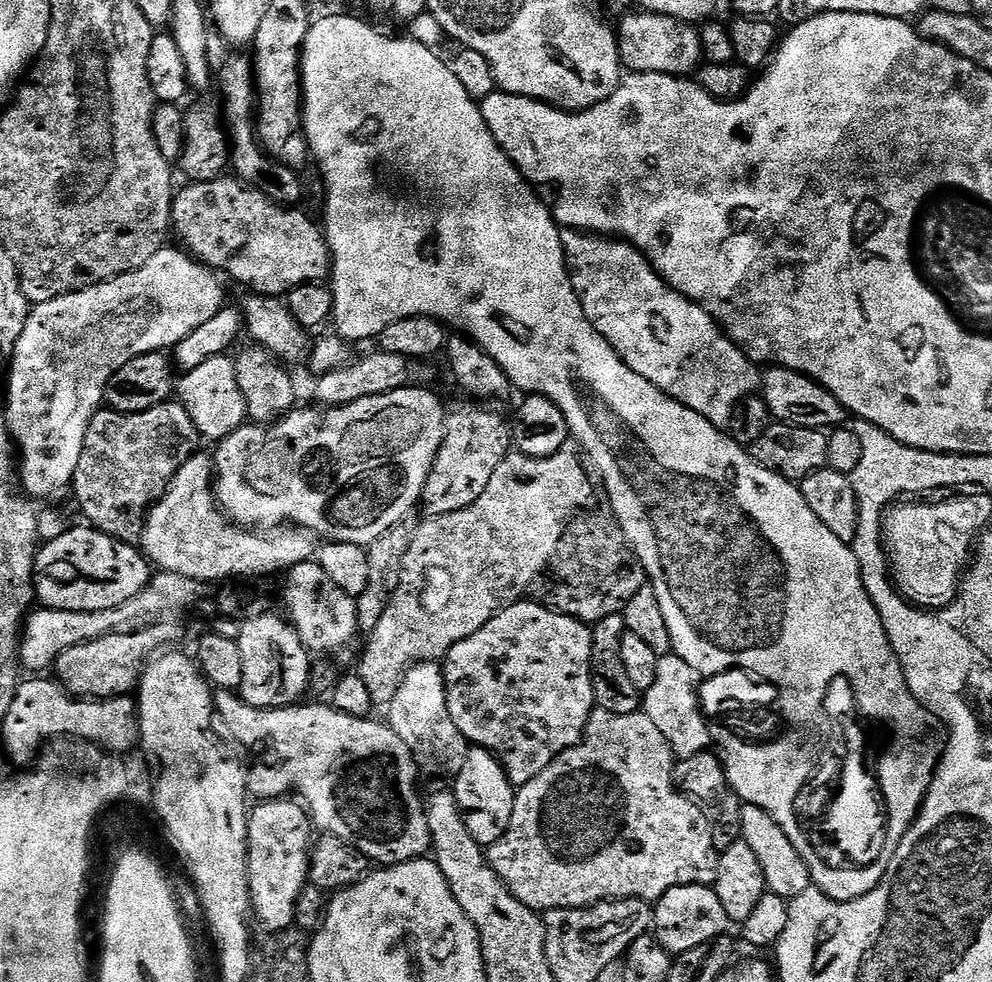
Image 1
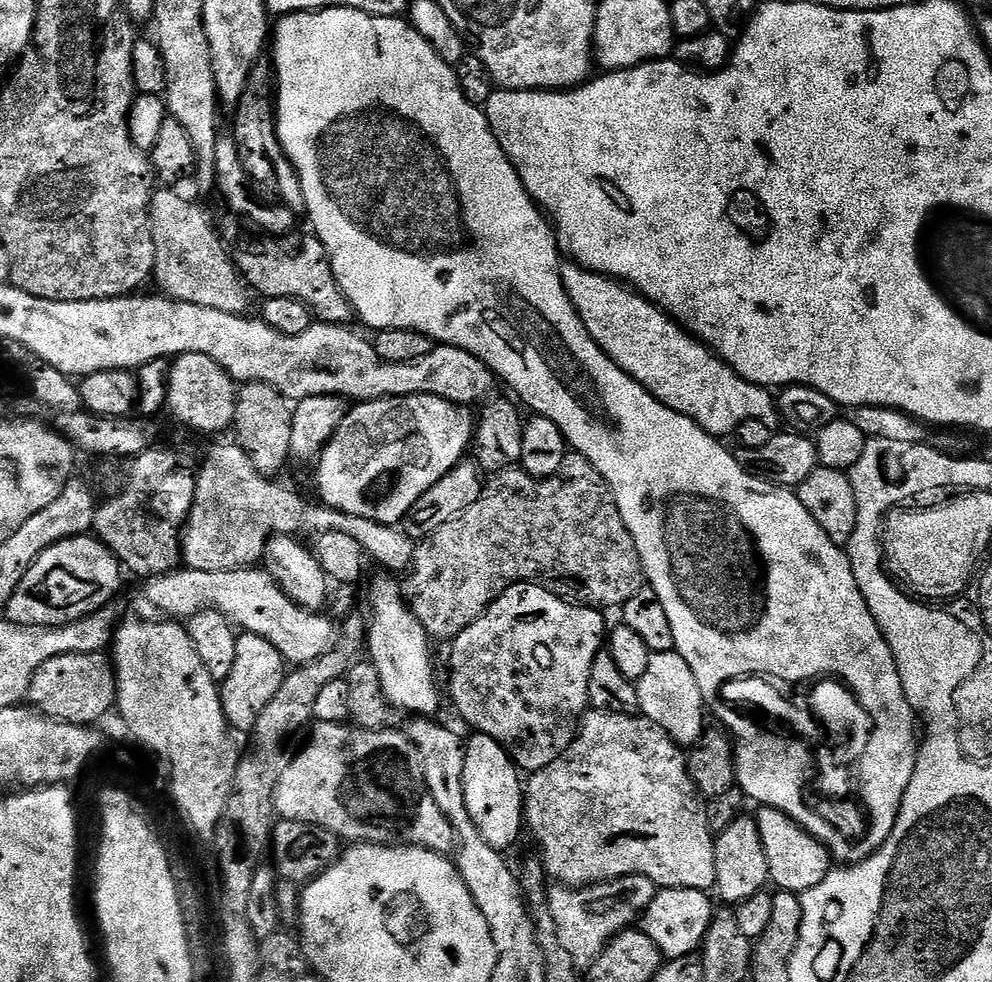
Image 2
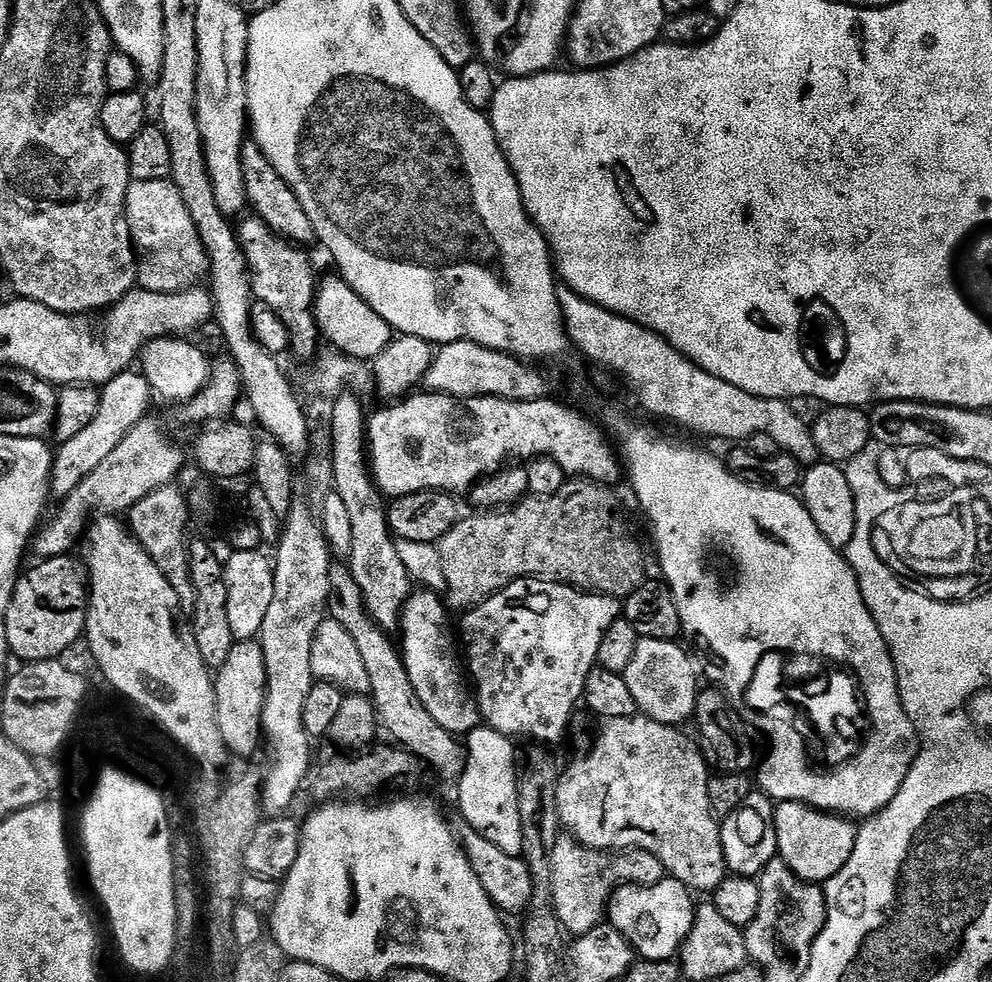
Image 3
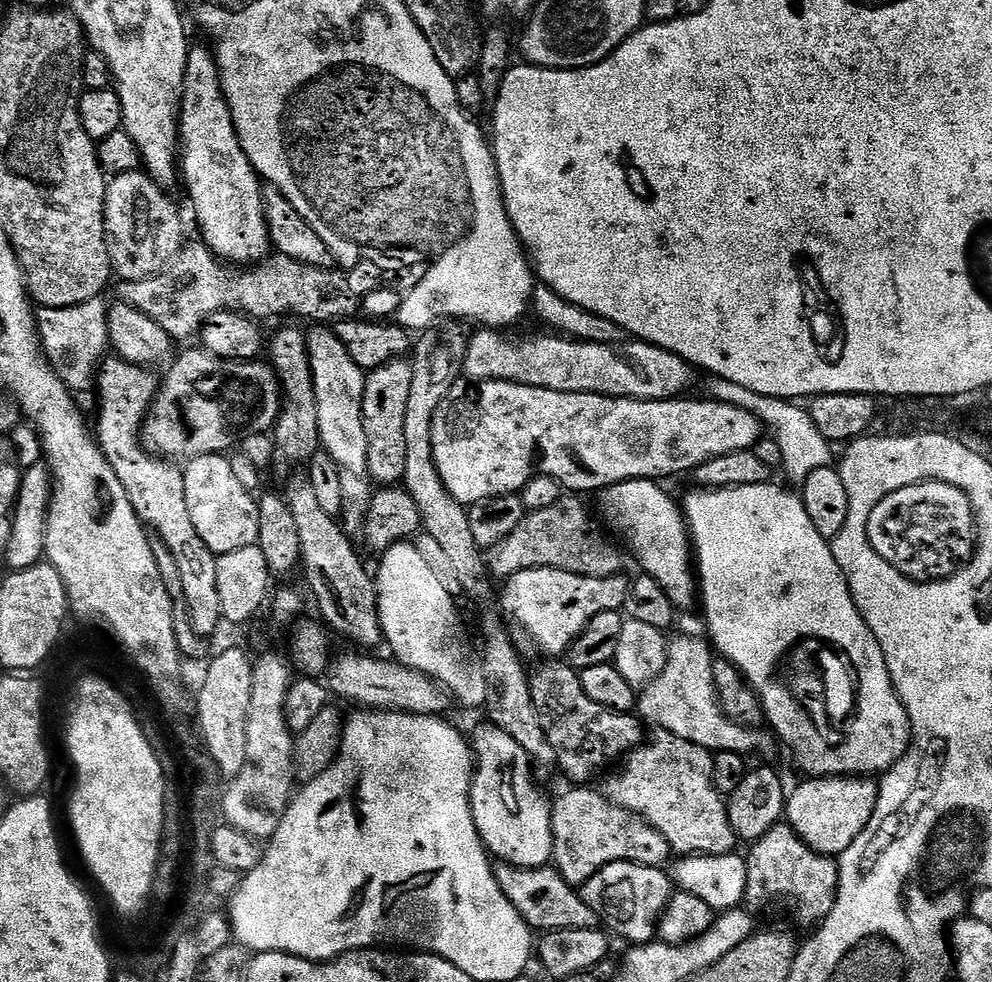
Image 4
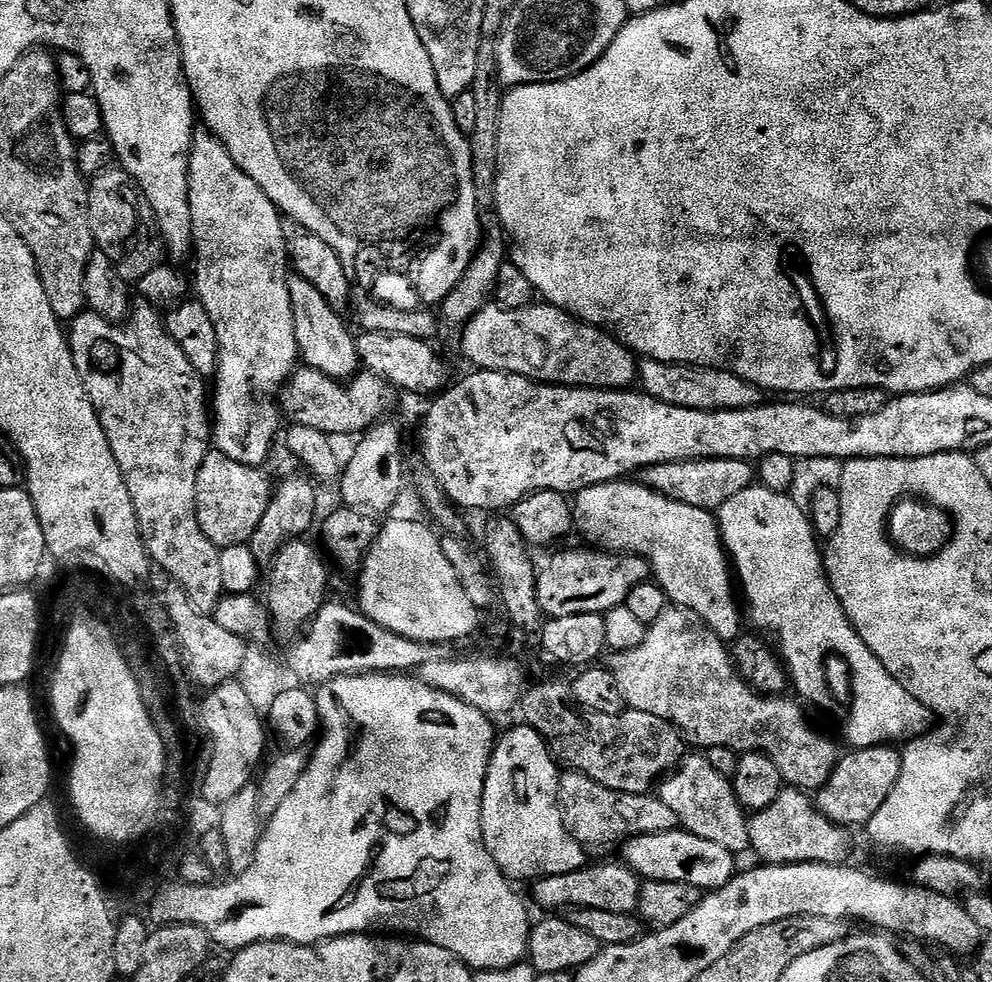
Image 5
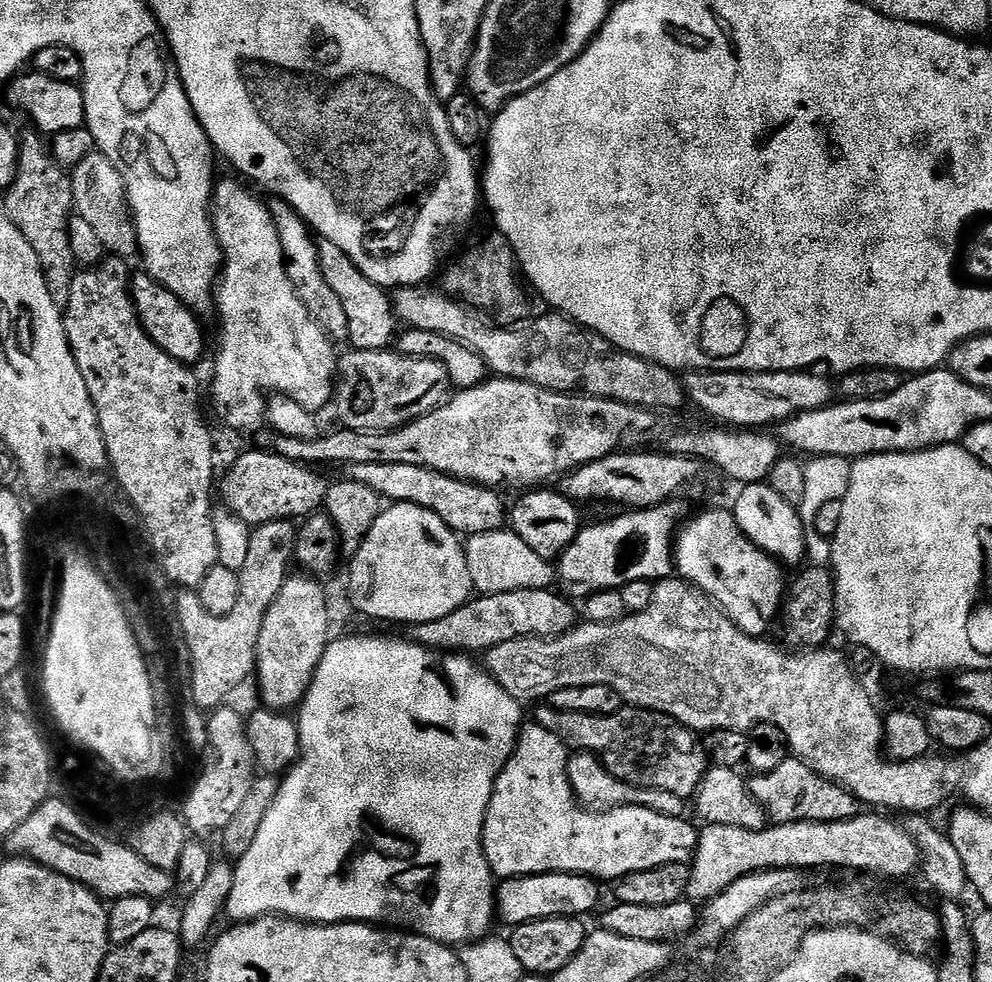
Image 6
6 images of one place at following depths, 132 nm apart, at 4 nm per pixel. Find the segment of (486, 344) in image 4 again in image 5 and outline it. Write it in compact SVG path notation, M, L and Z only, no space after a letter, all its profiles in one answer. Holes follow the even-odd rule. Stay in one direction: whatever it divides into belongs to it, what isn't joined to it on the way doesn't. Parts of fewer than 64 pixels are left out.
M647 358L639 361L638 384L647 395L670 406L707 412L754 408L762 400L762 390L757 384L746 382L732 372L724 372L721 368L697 368L691 364L667 364L661 360Z

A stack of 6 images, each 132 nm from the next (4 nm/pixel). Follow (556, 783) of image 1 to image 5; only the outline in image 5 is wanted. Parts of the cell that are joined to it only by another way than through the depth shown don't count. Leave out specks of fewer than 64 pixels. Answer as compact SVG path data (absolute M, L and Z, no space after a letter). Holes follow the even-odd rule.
M685 755L679 768L661 779L658 785L660 800L666 802L674 814L678 814L683 831L698 838L706 838L709 842L718 842L718 846L726 846L726 850L733 854L747 853L752 846L748 833L748 816L732 789L732 780L714 770L707 755L696 755L700 756Z

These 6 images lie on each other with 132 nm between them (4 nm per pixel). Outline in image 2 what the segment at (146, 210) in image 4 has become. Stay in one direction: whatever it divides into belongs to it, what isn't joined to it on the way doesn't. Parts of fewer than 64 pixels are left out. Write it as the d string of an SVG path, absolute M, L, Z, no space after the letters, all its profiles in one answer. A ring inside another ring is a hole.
M160 190L152 197L152 237L156 251L155 283L160 283L159 291L173 300L194 302L194 306L210 306L214 310L226 310L226 314L245 315L248 309L249 289L246 287L230 252L224 249L212 220L196 204L191 204L176 190Z

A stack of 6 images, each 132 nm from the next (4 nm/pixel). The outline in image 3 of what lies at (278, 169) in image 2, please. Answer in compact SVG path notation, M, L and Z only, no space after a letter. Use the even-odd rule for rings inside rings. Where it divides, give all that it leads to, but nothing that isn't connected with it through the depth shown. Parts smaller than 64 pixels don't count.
M251 138L245 139L242 146L242 178L244 179L245 201L250 205L254 215L262 222L266 222L270 230L274 230L274 234L284 236L292 243L301 246L317 243L314 222L310 222L310 214L302 210L302 202L298 202L298 194L294 194L286 178L282 178L282 174L274 170L272 163L262 154L256 141Z

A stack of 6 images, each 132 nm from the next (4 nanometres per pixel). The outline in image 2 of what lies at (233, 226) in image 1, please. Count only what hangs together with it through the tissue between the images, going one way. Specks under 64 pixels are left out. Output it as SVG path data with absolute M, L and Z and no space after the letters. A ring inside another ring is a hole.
M307 234L301 240L291 244L288 238L256 238L249 248L240 248L234 252L234 263L247 287L253 293L261 292L261 297L267 298L294 298L302 302L312 311L313 317L322 324L351 325L354 320L352 304L346 298L346 294L338 286L336 275L332 269L332 263L328 261L328 251L322 246L322 242L314 234Z

